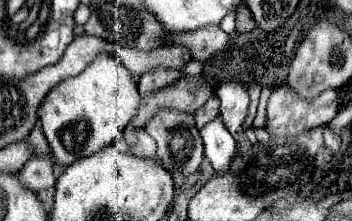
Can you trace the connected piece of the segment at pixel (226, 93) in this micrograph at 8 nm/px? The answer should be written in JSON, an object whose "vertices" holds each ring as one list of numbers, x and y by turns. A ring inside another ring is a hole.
{"vertices":[[223,81,219,83,215,95,221,101,221,119,225,127,237,141,241,141,243,139,241,123,249,109,249,95,247,95,245,85,237,81]]}

